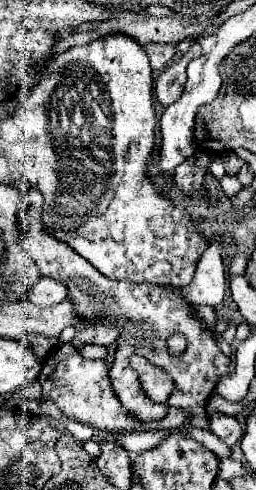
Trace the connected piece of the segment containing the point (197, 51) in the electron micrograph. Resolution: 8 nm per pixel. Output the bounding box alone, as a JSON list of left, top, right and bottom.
[154,41,202,106]

